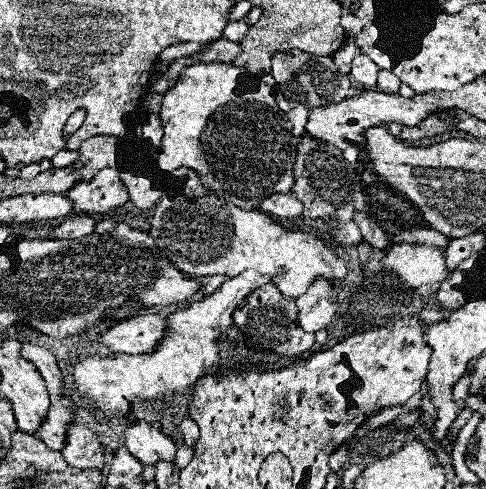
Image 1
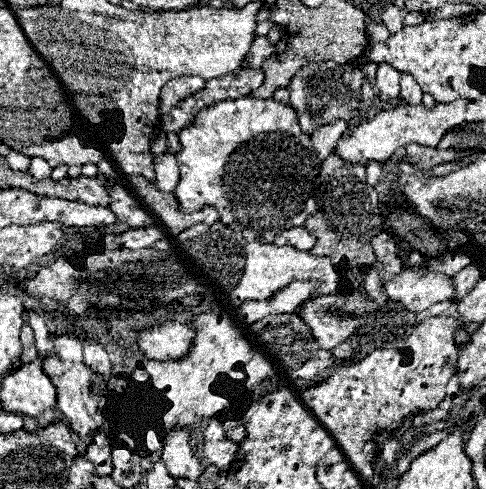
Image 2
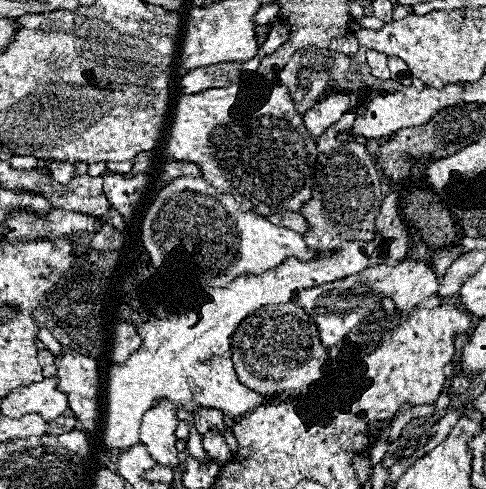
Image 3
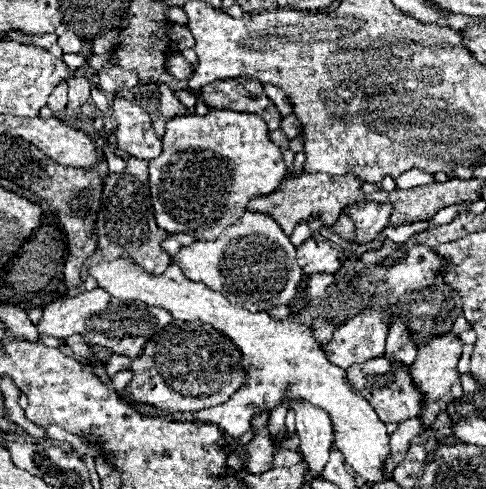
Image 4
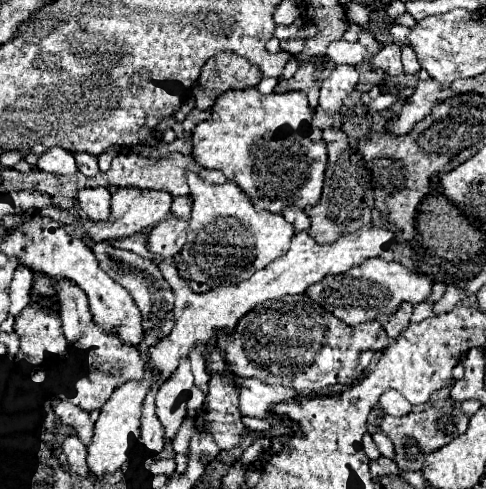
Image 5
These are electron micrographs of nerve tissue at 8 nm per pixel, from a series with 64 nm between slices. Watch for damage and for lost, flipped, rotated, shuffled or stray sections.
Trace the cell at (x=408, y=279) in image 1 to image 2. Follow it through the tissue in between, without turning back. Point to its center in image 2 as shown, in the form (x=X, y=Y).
(x=419, y=289)

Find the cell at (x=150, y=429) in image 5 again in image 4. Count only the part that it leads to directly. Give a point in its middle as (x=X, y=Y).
(x=335, y=472)

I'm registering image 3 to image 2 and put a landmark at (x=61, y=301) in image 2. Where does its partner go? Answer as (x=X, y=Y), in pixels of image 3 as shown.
(x=79, y=331)

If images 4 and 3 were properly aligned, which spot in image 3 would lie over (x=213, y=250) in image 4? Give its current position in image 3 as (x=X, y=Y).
(x=244, y=219)

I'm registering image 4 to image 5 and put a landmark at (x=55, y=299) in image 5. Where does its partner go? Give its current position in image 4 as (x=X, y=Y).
(x=423, y=311)

